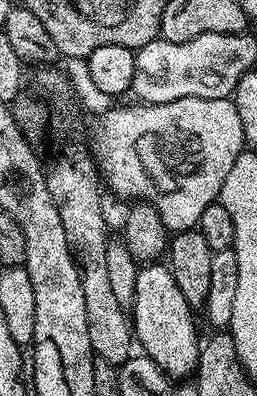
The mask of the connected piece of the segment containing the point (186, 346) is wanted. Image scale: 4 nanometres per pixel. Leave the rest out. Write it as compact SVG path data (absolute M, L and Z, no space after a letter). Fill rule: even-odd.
M149 263L138 268L135 279L135 299L131 310L131 328L136 344L144 356L150 357L170 379L194 376L199 352L194 310L189 308L183 291L173 278L168 264Z

